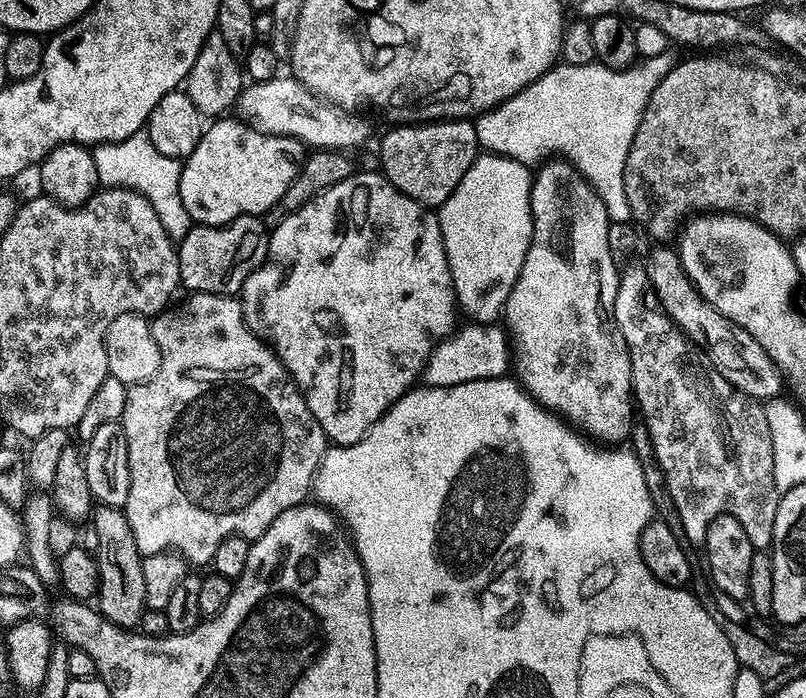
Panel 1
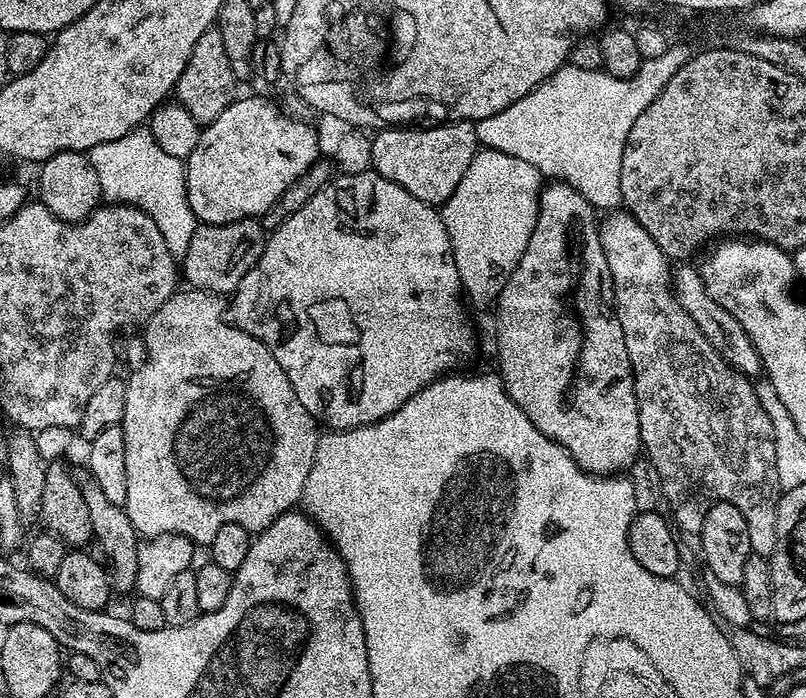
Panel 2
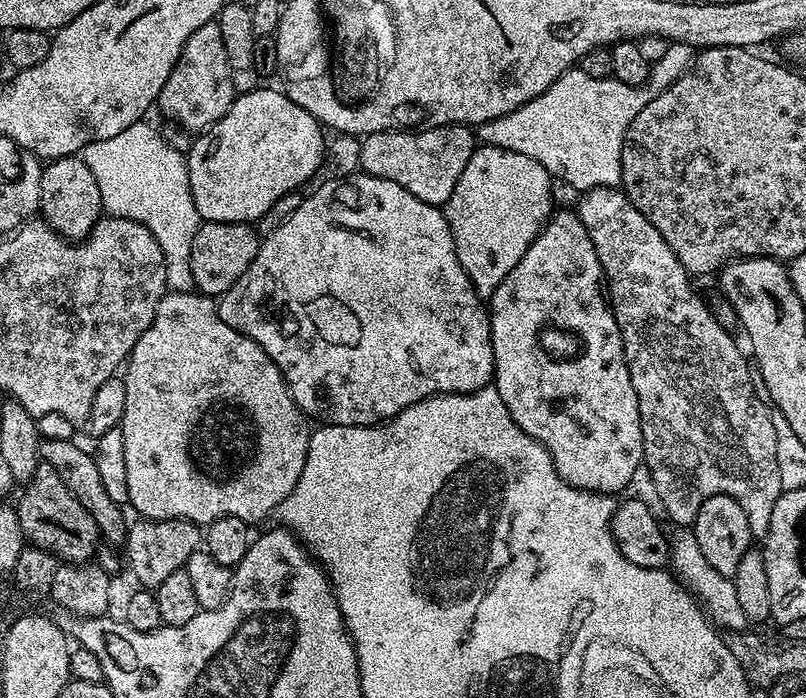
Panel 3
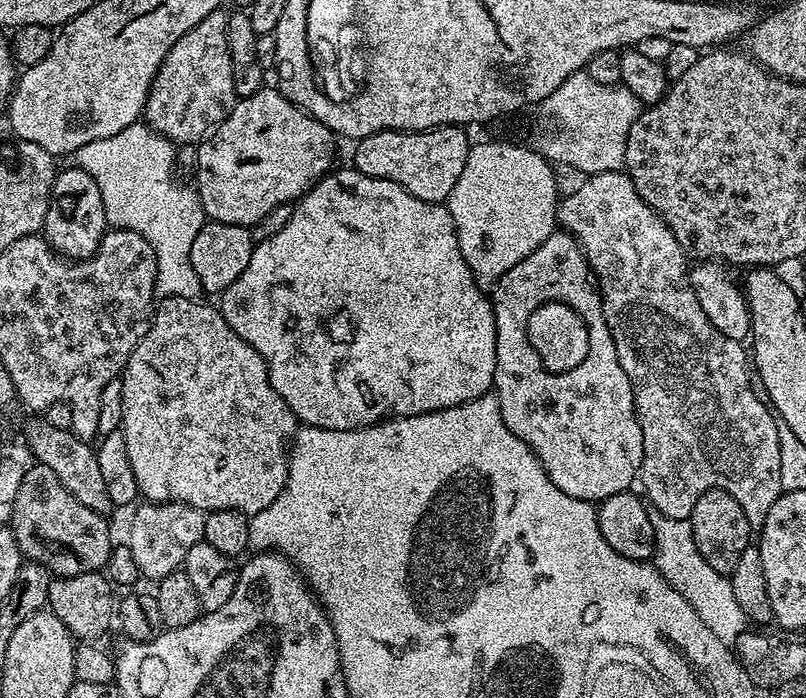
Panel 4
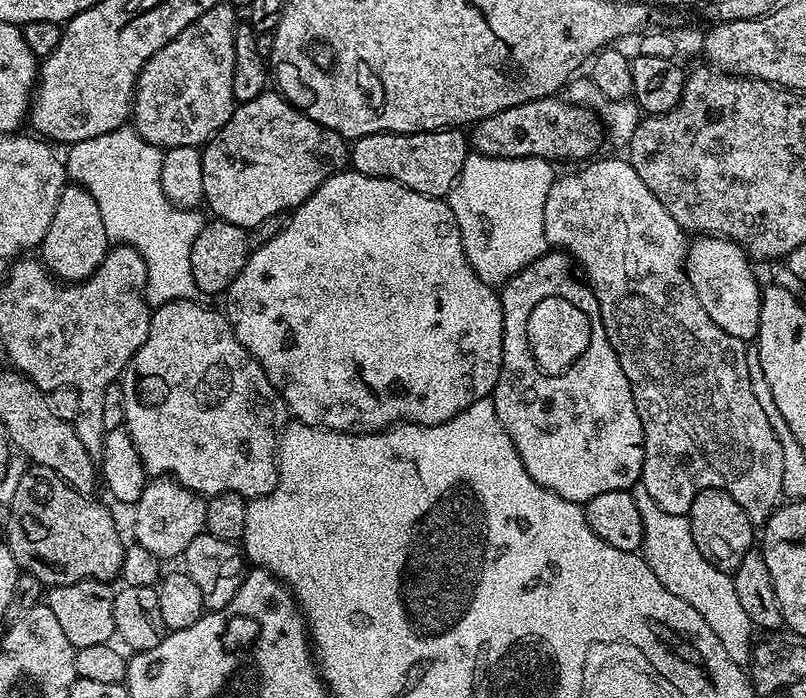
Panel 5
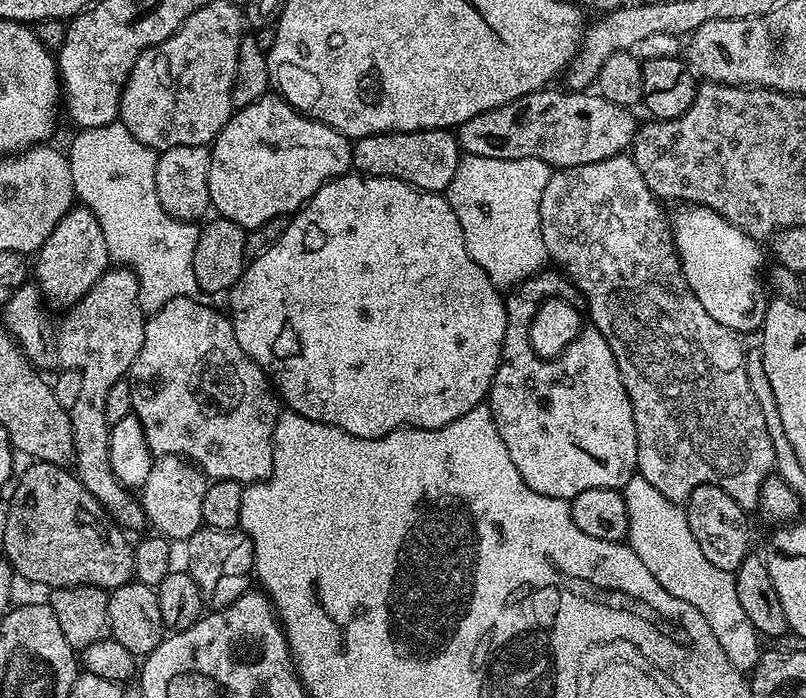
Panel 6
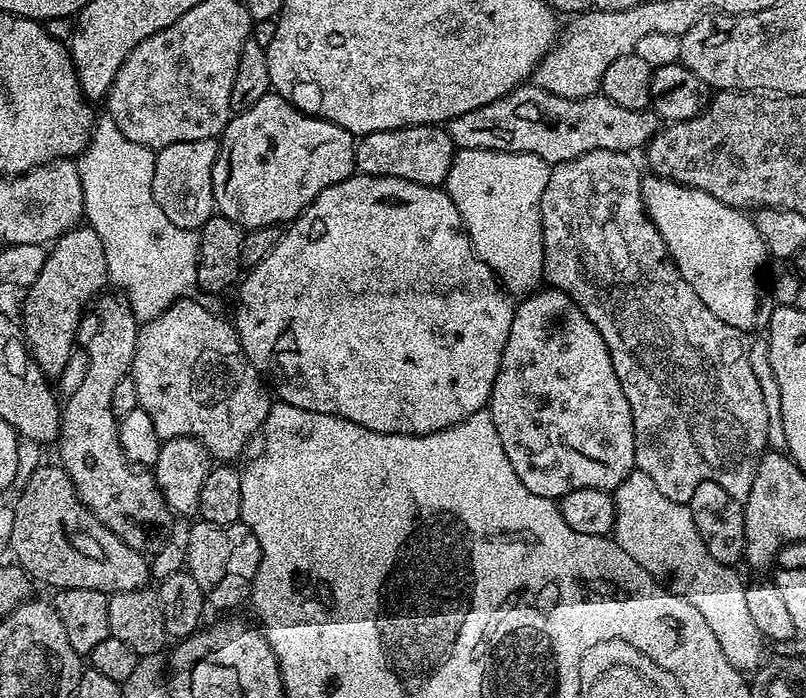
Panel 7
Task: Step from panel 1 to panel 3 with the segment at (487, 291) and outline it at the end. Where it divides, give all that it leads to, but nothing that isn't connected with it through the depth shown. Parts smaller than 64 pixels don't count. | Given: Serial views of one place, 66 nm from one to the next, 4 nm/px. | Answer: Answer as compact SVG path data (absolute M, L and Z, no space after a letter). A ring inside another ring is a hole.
M493 144L477 147L470 162L466 162L466 170L462 170L458 186L454 186L452 201L443 205L442 211L452 231L458 262L462 270L466 270L474 290L481 298L492 297L502 278L506 278L506 274L510 274L510 270L514 270L518 262L522 262L522 254L530 250L530 242L534 242L536 235L547 224L548 217L554 211L552 184L554 185L554 178L544 169L542 162L534 162L534 158L526 158L526 154L514 154L514 150L506 150ZM468 196L508 196L509 202L516 204L516 212L500 212L500 204L496 200L489 202L488 212L472 212L468 205Z

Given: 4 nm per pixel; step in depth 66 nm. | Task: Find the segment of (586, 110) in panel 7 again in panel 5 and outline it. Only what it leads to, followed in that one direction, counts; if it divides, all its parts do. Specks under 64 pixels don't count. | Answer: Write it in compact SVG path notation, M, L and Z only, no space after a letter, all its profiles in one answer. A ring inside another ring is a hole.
M547 96L499 111L477 123L470 134L473 151L480 152L483 156L540 157L549 162L568 159L582 162L591 159L605 140L603 121L591 108L571 104L558 96Z

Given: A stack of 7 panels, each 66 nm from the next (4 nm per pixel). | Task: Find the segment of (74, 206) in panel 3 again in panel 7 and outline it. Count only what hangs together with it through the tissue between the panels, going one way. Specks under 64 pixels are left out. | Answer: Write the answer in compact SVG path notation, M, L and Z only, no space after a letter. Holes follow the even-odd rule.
M71 228L47 249L38 278L26 289L25 296L28 297L24 300L24 320L22 319L28 351L45 376L58 378L66 370L70 354L78 348L80 319L93 301L105 291L104 284L108 283L106 250L102 250L102 238L98 238L92 228Z

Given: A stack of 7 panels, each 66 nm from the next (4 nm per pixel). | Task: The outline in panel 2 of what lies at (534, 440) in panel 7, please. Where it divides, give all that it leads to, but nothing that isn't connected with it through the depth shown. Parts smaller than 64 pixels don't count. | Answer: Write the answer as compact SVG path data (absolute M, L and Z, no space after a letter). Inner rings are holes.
M552 182L541 191L540 209L536 214L536 225L534 234L530 234L530 242L526 246L526 254L518 262L514 274L506 282L502 294L496 300L494 311L496 311L496 360L500 363L498 375L504 384L504 388L510 394L510 398L554 442L558 442L574 458L574 462L583 472L590 472L594 476L610 476L623 473L636 460L636 455L641 455L642 445L640 443L640 423L638 422L638 402L634 390L634 374L630 354L626 354L626 338L622 334L622 326L618 322L615 311L604 305L606 292L600 289L600 283L605 283L608 274L608 263L606 254L602 250L600 241L600 229L598 227L598 212L592 207L591 202L582 196L574 186L563 182Z

